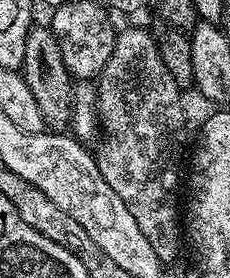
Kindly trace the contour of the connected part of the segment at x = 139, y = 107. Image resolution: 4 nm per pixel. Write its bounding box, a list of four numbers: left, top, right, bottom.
[95,27,184,261]

